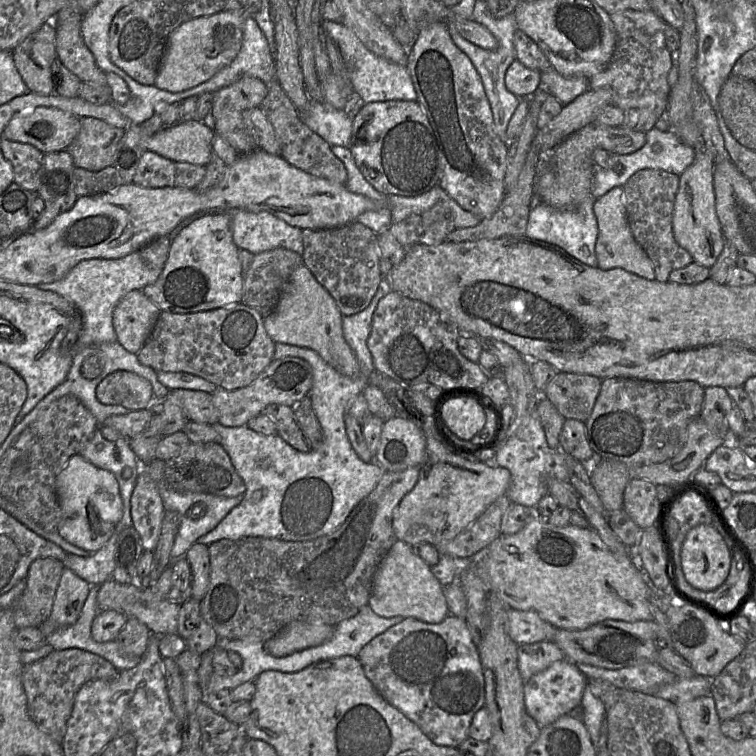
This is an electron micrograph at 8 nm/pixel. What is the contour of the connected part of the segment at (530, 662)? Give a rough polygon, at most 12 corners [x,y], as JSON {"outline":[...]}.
{"outline":[[553,641],[518,645],[524,683],[565,659]]}

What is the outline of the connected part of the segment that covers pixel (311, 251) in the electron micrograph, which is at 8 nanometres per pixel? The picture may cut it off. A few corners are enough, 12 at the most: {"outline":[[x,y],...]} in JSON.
{"outline":[[361,223],[303,229],[303,265],[343,316],[382,282],[378,235]]}

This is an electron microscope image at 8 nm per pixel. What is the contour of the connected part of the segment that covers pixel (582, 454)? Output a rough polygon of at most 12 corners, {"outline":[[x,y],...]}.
{"outline":[[565,419],[559,444],[580,462],[594,461],[585,422]]}

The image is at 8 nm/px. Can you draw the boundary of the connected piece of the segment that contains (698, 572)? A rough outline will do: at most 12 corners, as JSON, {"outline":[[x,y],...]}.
{"outline":[[715,527],[688,532],[681,567],[692,587],[718,588],[733,563]]}

